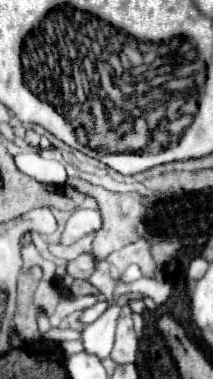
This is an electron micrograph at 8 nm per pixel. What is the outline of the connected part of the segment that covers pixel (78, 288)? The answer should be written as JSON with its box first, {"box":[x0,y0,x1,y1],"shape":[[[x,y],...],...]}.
{"box":[71,279,97,297],"shape":[[[75,279],[75,283],[71,285],[71,293],[73,293],[73,297],[81,297],[81,295],[97,293],[97,289],[89,281],[85,281],[85,279]]]}

